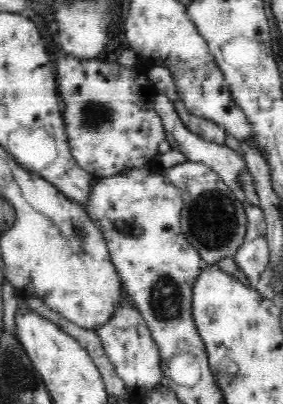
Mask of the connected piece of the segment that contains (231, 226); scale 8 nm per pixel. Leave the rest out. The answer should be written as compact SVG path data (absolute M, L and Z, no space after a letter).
M187 161L179 163L171 169L166 169L162 173L168 181L181 191L184 205L180 213L180 227L185 240L191 244L191 247L197 250L204 268L212 268L219 265L223 259L234 259L247 237L248 218L246 206L237 200L235 193L229 188L221 177L205 163L197 161Z

